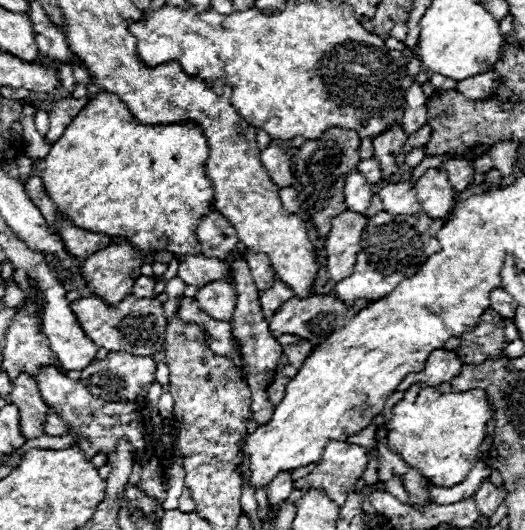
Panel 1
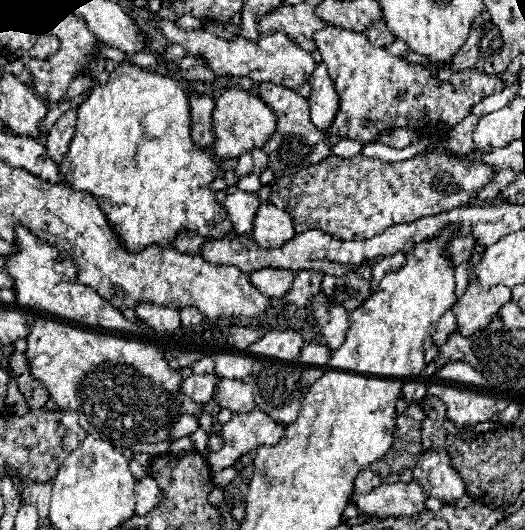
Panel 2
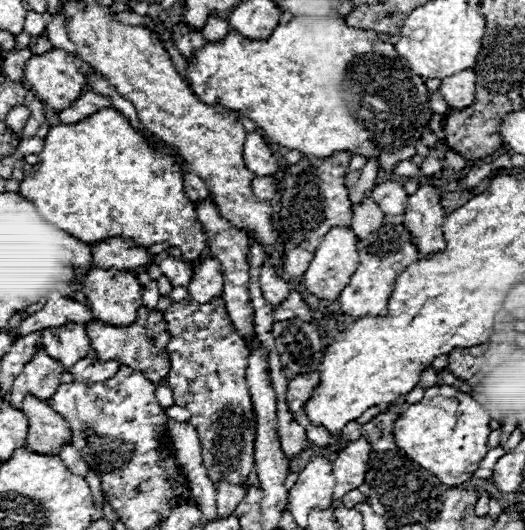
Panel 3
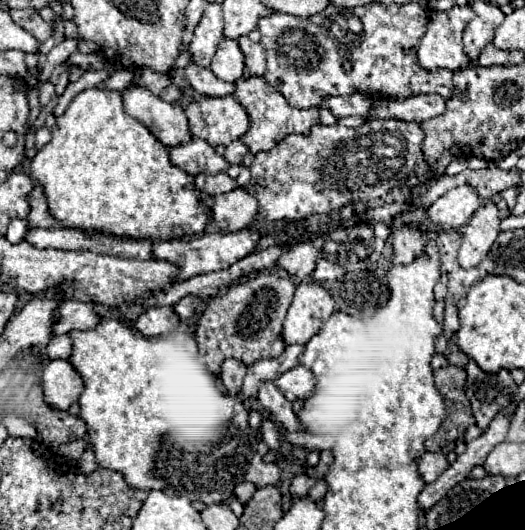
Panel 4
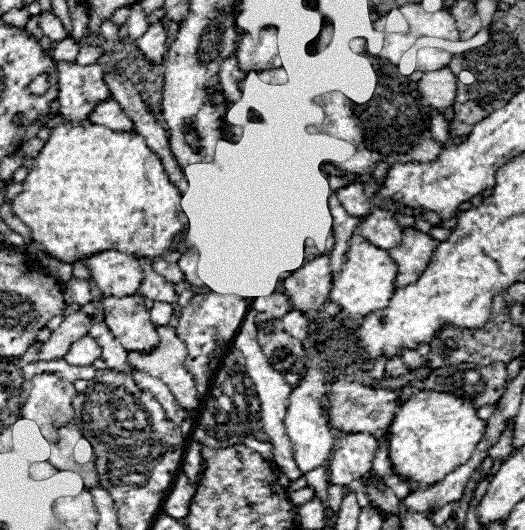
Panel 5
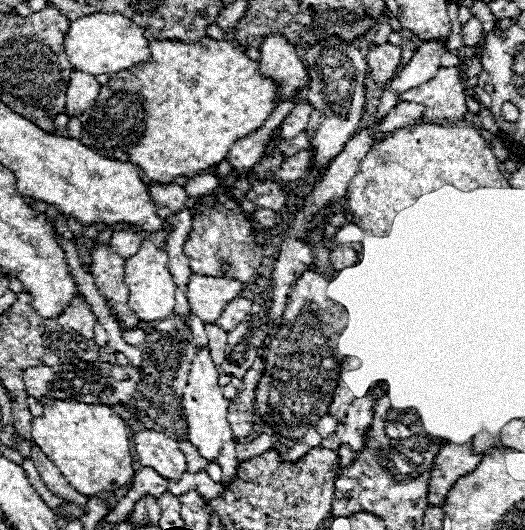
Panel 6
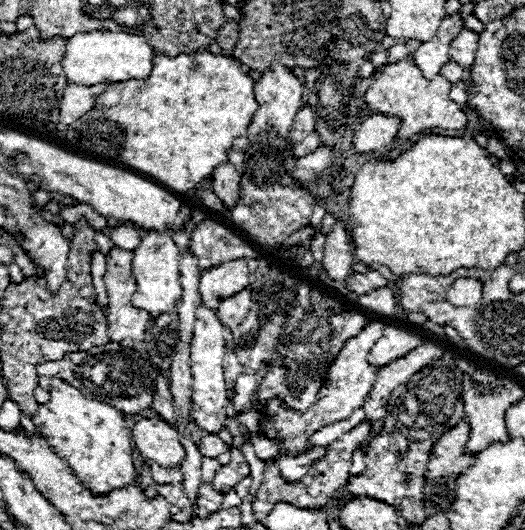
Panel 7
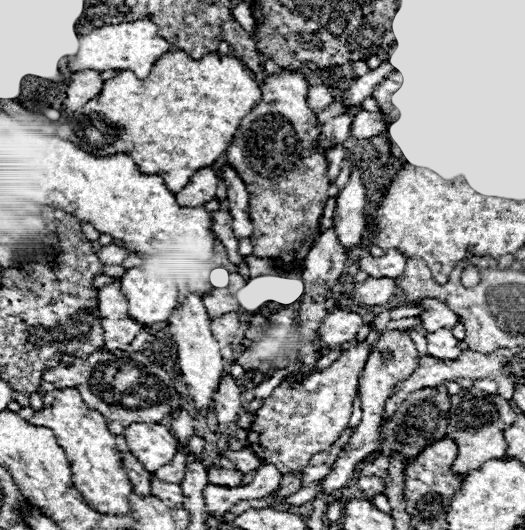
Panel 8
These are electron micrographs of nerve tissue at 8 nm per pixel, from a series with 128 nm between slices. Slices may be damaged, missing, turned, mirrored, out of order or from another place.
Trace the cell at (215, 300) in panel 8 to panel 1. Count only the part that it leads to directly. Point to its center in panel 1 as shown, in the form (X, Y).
(341, 241)

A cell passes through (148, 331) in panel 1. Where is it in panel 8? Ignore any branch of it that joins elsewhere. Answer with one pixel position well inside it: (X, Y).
(302, 418)

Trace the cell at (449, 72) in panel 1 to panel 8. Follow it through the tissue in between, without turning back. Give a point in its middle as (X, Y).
(132, 46)

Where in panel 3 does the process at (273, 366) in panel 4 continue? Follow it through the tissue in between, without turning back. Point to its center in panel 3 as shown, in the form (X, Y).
(367, 176)

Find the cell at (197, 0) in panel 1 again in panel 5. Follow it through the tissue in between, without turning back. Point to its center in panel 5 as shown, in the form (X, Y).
(229, 74)

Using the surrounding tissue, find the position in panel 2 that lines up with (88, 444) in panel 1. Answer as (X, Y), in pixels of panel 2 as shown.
(389, 56)

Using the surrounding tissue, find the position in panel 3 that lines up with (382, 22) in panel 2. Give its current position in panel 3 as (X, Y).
(54, 445)

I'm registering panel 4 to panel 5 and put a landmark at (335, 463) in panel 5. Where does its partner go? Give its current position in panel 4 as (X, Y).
(473, 223)

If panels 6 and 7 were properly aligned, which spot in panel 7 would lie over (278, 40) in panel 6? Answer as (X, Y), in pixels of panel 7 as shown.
(273, 49)

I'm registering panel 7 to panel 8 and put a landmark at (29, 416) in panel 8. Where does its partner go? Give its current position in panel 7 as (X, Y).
(33, 408)

